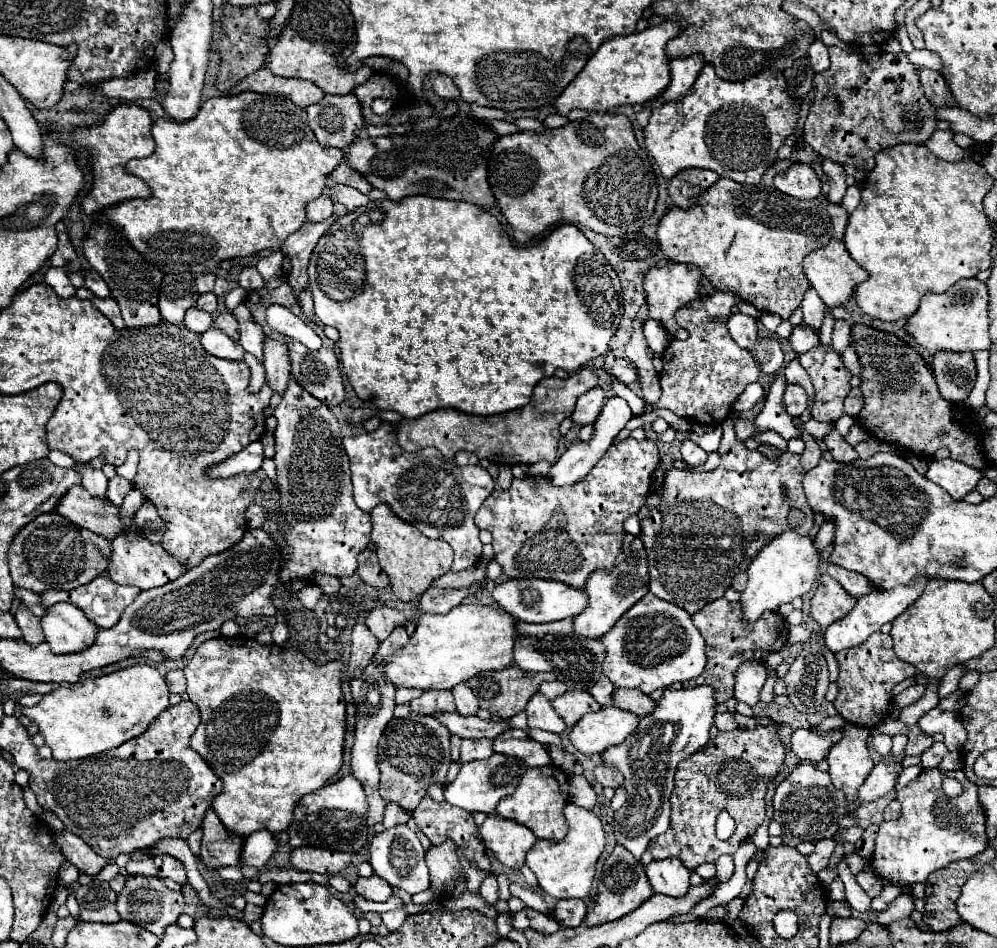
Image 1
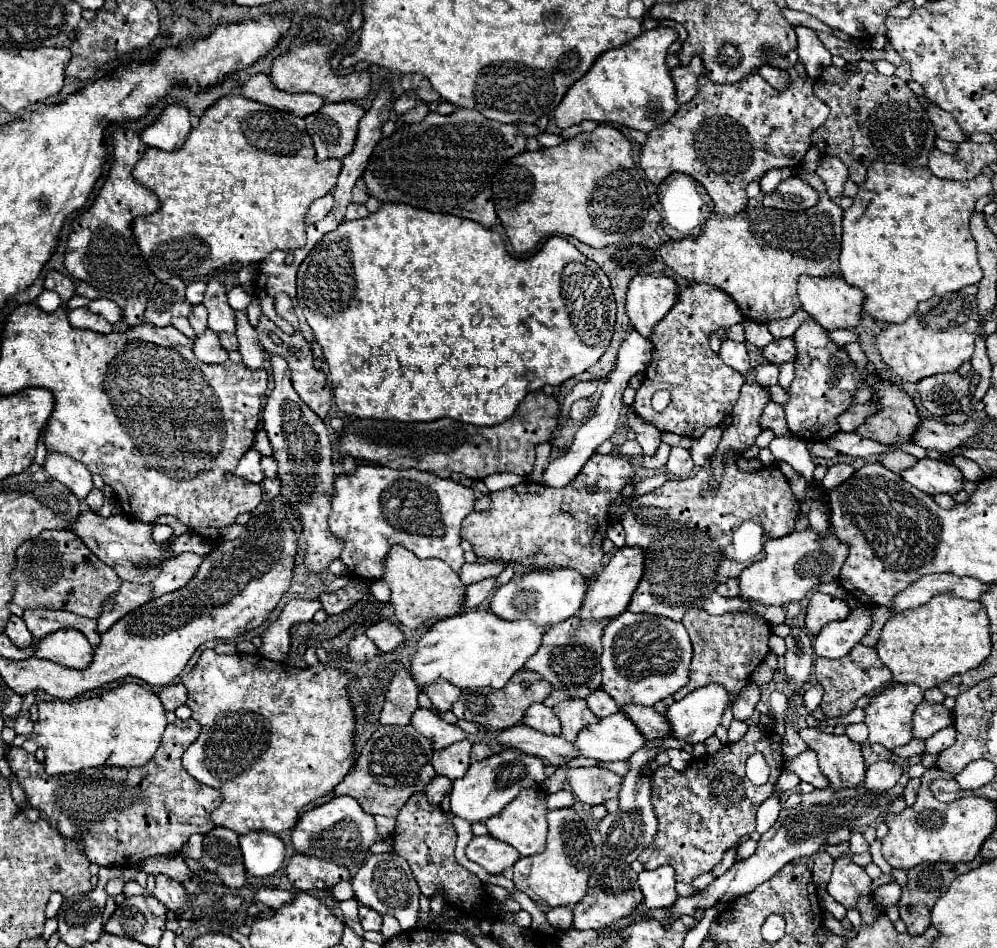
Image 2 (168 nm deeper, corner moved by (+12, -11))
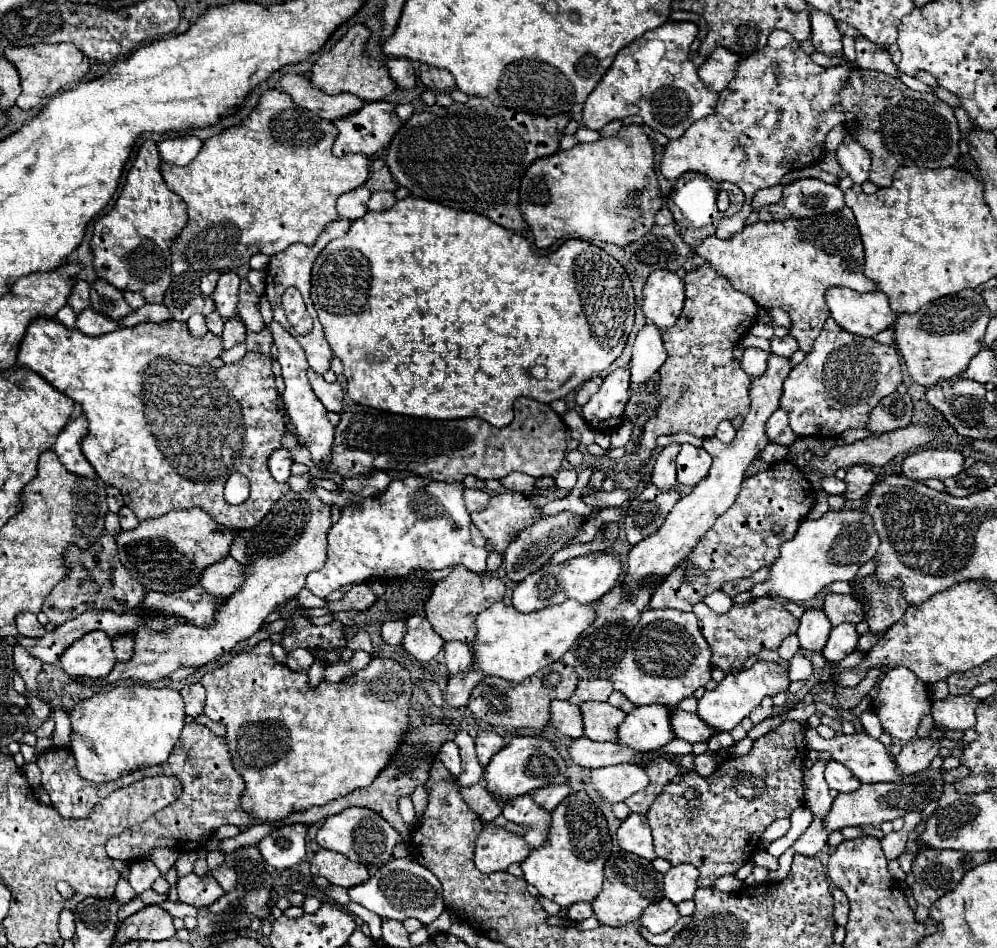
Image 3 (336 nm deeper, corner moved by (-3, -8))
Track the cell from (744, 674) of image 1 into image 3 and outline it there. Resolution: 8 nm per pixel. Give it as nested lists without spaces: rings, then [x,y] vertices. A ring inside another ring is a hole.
[[[767,696],[767,698],[763,698],[763,702],[749,714],[749,718],[751,718],[753,724],[759,724],[761,720],[769,718],[771,714],[773,714],[773,698]]]

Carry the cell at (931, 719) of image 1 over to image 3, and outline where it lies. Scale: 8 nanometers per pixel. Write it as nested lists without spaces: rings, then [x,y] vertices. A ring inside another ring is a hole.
[[[947,696],[945,700],[933,700],[933,720],[939,730],[969,730],[975,726],[975,708],[979,700],[973,696]]]

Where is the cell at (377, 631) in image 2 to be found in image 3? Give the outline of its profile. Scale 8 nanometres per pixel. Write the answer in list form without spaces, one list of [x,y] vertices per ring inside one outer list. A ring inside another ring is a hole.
[[[411,616],[407,620],[407,632],[401,644],[419,662],[429,662],[439,654],[445,640],[431,630],[431,624],[423,616]]]

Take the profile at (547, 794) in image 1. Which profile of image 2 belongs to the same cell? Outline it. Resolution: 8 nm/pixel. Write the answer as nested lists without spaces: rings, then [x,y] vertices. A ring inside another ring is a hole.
[[[530,787],[530,789],[524,789],[520,791],[520,795],[508,803],[508,807],[504,807],[496,817],[490,817],[486,821],[486,827],[490,831],[492,837],[508,843],[508,845],[514,845],[520,855],[536,855],[536,853],[542,853],[544,851],[544,845],[546,845],[546,803],[544,803],[544,791],[536,787]]]

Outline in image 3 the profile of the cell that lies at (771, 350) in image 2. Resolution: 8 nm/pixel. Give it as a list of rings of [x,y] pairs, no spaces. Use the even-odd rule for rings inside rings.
[[[787,334],[783,338],[771,338],[771,352],[777,354],[777,356],[783,356],[783,358],[791,358],[793,352],[799,350],[799,342]]]

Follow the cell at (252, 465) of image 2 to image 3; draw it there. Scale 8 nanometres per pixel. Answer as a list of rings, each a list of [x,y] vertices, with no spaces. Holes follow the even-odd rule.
[[[283,448],[275,450],[275,452],[269,456],[269,460],[267,460],[269,472],[271,472],[271,476],[273,476],[277,482],[287,482],[287,480],[289,480],[289,476],[291,476],[289,468],[291,468],[291,464],[293,464],[291,454],[289,454],[287,450],[283,450]]]

